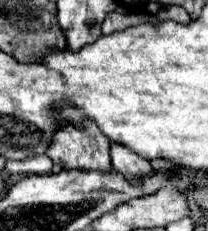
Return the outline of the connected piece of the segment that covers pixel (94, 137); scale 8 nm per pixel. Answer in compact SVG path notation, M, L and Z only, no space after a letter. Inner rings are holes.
M85 120L85 124L63 124L55 134L47 148L47 156L61 164L63 168L81 168L81 170L111 170L109 156L109 138L93 124L93 120Z

